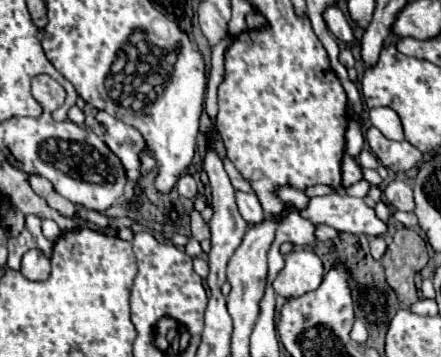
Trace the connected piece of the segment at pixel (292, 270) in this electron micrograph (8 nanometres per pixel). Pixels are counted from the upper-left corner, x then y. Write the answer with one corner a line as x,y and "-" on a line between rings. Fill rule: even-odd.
296,247
284,259
286,265
272,283
278,295
300,297
318,289
324,277
324,267
312,249

